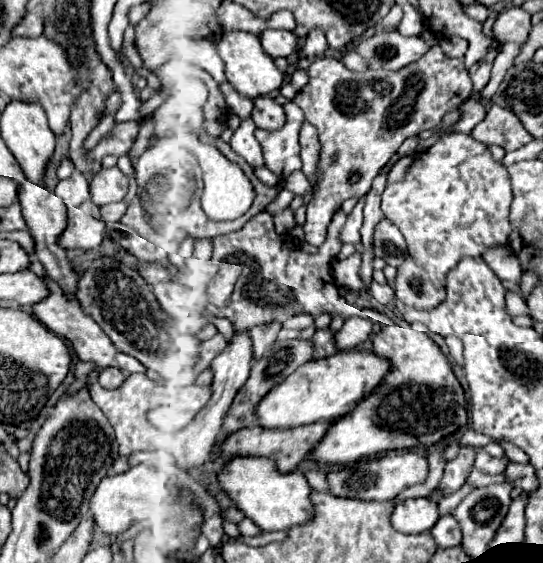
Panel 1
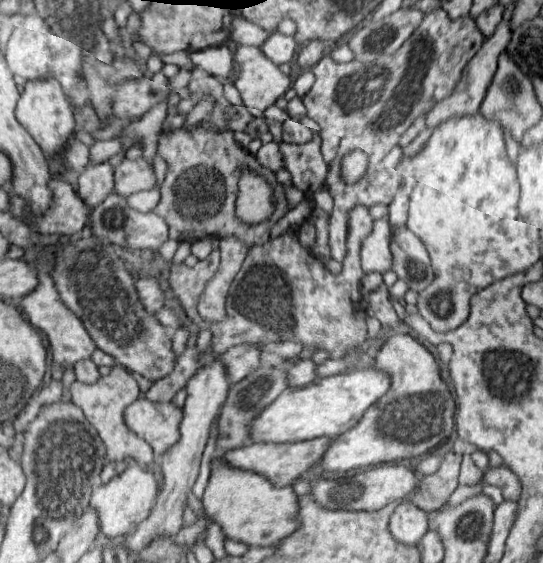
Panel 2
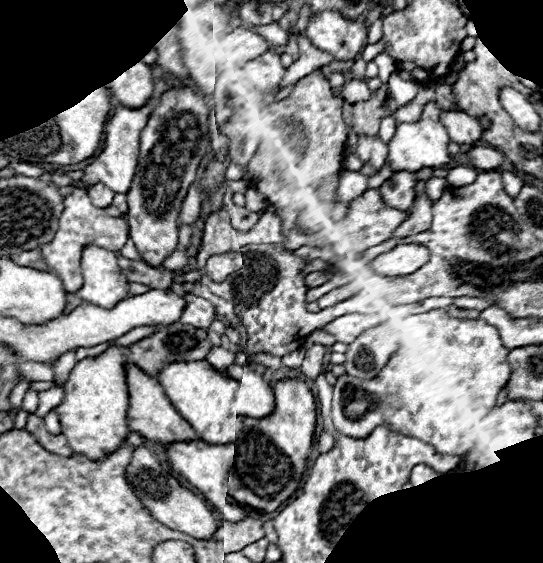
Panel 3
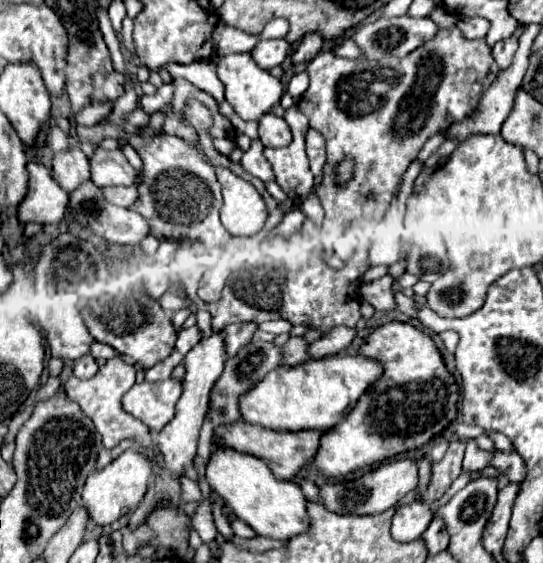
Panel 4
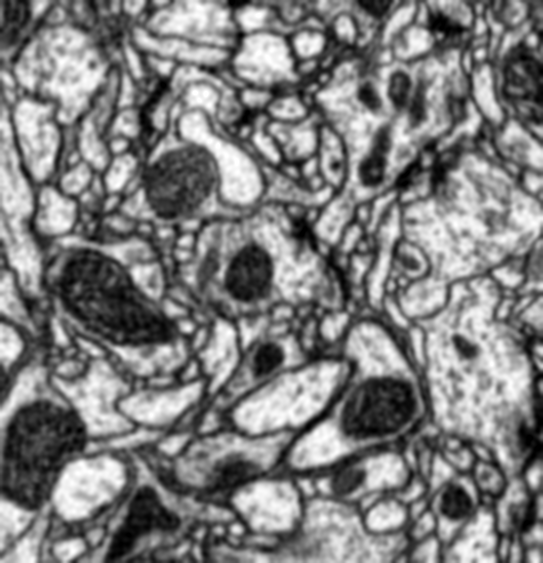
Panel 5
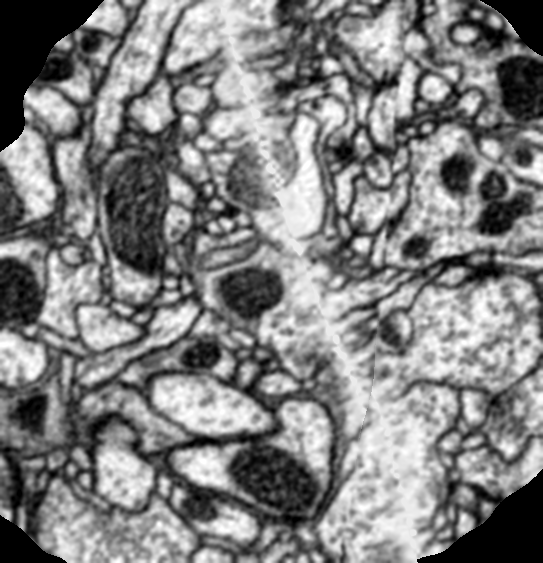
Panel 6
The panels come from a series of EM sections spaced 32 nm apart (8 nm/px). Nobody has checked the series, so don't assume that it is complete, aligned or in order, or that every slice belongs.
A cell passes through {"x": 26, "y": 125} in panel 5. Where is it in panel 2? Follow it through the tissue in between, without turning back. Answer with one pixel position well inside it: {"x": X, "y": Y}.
{"x": 45, "y": 113}

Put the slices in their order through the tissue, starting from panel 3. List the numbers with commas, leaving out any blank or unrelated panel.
3, 2, 4, 1, 6, 5

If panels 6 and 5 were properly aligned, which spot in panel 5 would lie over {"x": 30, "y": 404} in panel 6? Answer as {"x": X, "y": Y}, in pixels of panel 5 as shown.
{"x": 140, "y": 504}

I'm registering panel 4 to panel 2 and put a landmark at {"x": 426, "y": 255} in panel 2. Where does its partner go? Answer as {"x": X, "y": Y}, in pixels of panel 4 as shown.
{"x": 441, "y": 245}

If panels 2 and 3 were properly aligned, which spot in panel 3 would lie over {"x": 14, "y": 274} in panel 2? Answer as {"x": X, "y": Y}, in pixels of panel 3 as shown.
{"x": 132, "y": 77}

